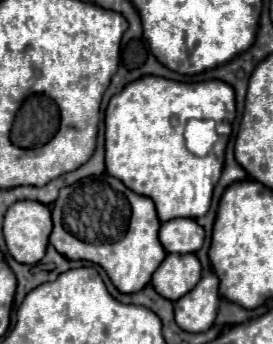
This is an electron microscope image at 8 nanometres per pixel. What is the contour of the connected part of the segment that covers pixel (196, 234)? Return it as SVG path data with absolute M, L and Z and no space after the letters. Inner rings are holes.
M176 218L168 220L160 226L160 242L166 252L188 254L200 250L204 242L204 228L196 220Z

